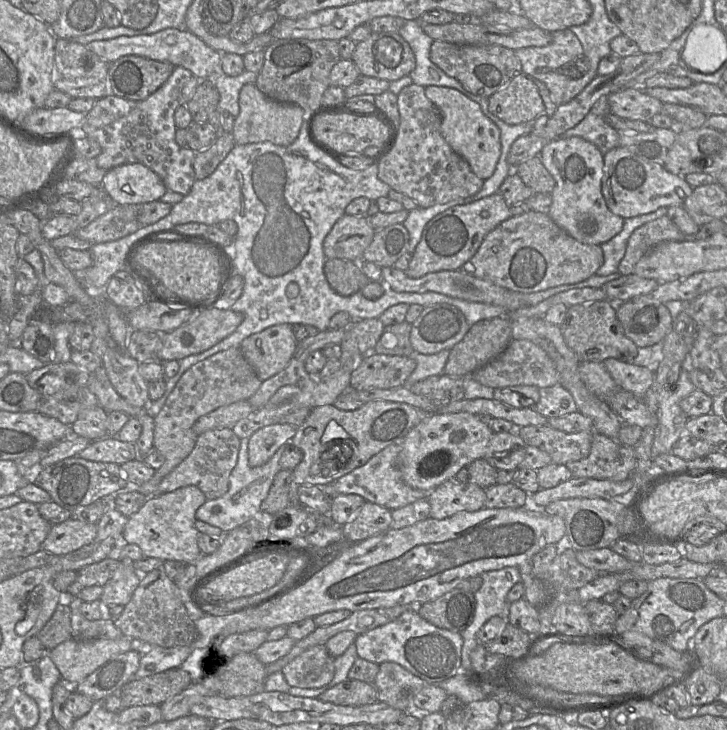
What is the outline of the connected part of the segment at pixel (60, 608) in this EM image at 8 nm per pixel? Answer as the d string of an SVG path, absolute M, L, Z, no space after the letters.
M58 604L51 618L37 634L47 651L72 638L71 608Z

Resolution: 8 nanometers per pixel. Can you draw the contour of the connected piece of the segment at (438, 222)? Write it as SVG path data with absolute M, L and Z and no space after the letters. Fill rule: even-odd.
M500 192L469 204L455 205L437 214L426 224L406 274L416 279L431 272L463 268L476 253L485 236L510 217L510 207Z

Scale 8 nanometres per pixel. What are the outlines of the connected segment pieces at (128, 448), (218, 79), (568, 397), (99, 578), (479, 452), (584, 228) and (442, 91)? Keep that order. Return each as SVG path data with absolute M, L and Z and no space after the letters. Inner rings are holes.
M104 438L91 443L77 455L80 458L122 465L137 458L136 444L117 438Z
M219 73L212 79L209 79L219 92L218 111L226 111L236 117L239 114L239 93L245 84L255 84L255 81L249 79L252 74L238 76L227 76L225 73Z
M562 385L540 388L534 410L546 418L557 418L578 411L571 393Z
M106 558L98 563L85 566L77 571L75 581L67 592L76 597L84 588L90 586L103 587L119 567L119 560Z
M468 412L423 415L402 443L399 455L402 478L409 486L430 492L443 482L452 480L465 465L484 458L493 434L479 416Z
M578 136L550 140L539 154L555 179L548 215L562 230L584 244L601 245L623 228L624 219L607 207L602 193L603 155L594 144Z
M425 87L426 97L442 114L441 133L450 147L470 165L472 171L486 180L493 175L501 155L500 129L481 110L478 103L454 88Z

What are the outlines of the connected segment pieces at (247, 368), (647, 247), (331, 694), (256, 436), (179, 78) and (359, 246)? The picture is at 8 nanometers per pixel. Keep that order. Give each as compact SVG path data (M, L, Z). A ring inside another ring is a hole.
M229 348L228 350L220 351L205 360L197 362L186 370L175 385L162 409L154 418L153 445L154 448L164 456L164 463L155 471L151 480L138 487L138 491L147 498L155 496L156 494L163 494L158 493L158 486L162 479L173 471L195 447L197 436L193 431L193 426L196 421L222 406L227 406L241 400L248 400L259 389L261 383L262 380L257 376L254 369L245 359L240 348Z
M667 215L643 224L631 234L625 255L619 263L618 273L620 275L633 274L637 262L654 247L683 238L678 227Z
M347 679L326 690L318 699L341 706L364 706L377 701L377 691L373 684Z
M273 424L265 426L248 438L248 458L251 467L268 462L276 451L291 442L297 427L289 424Z
M175 66L167 81L145 100L139 101L128 115L101 128L86 128L86 136L98 142L102 148L102 152L96 157L97 163L105 170L110 170L123 164L141 163L157 173L168 190L180 193L183 196L187 195L196 181L193 170L196 152L177 144L175 140L177 128L174 122L174 112L179 106L185 105L192 98L197 87L202 82L189 70L181 66Z
M344 215L333 226L323 243L327 259L351 260L361 268L361 259L376 230L367 216Z

